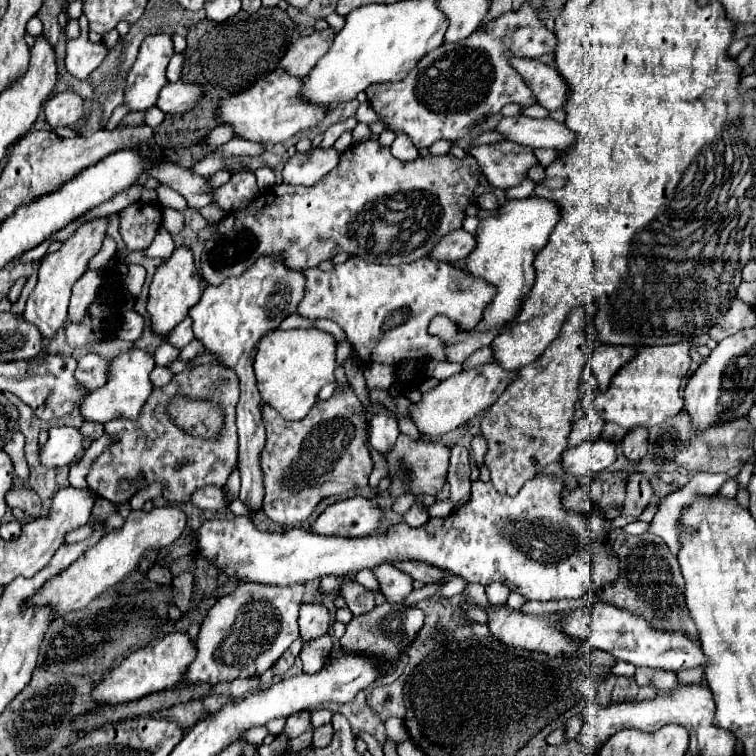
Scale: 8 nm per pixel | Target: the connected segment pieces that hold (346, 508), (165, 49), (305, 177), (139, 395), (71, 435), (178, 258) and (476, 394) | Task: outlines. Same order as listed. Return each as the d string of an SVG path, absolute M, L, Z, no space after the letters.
M356 495L326 507L310 531L324 537L364 537L376 531L380 523L382 511L376 501Z
M150 35L144 39L140 53L128 73L126 103L134 111L146 111L156 105L158 91L168 83L166 65L174 55L174 43L170 35Z
M314 147L310 153L296 153L288 159L282 177L288 185L316 185L326 173L330 173L340 161L340 155L330 149Z
M130 349L128 353L120 353L114 359L110 359L106 385L88 393L86 401L82 401L82 405L80 405L82 419L96 421L96 423L106 423L106 421L118 419L118 417L136 419L142 411L142 405L146 403L146 399L152 393L152 383L148 377L152 369L154 369L154 359L150 353L146 353L142 349Z
M54 427L44 445L38 447L40 465L46 469L58 469L70 465L82 449L82 433L74 427Z
M186 247L176 249L170 259L166 263L162 263L150 283L150 291L148 291L148 303L146 303L146 311L150 317L150 329L156 335L166 337L186 315L188 309L194 307L194 303L200 299L202 291L200 291L200 273L194 265L194 257L192 251Z
M486 363L480 367L474 367L470 371L460 371L444 381L440 381L434 389L426 391L422 395L422 401L414 403L410 407L410 419L418 427L418 431L426 437L442 437L448 431L458 429L460 425L474 419L478 413L486 411L500 395L502 391L516 379L516 373L502 373L502 367L498 363Z

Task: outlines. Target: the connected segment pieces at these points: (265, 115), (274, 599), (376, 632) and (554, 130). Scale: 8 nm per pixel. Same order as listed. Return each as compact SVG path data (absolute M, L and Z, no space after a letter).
M276 69L266 77L258 79L248 89L234 93L216 109L218 125L230 125L240 139L260 141L260 143L280 143L290 139L292 135L316 127L316 123L326 115L324 107L310 105L306 101L298 101L298 91L302 87L302 79L288 75L284 69Z
M240 583L236 591L218 599L206 613L200 631L194 639L196 659L184 673L184 683L208 683L234 681L246 677L260 677L270 669L282 653L298 637L298 609L304 595L304 585L254 585Z
M384 603L384 605L374 607L372 611L364 613L364 615L354 617L346 625L346 633L340 639L340 647L346 653L366 653L368 657L378 659L380 661L378 663L380 675L386 677L386 675L392 675L396 671L396 667L400 665L402 651L410 645L410 641L414 641L414 637L422 629L422 623L424 623L424 613L420 609Z
M524 115L518 117L502 117L496 125L496 131L518 145L526 145L532 149L550 147L562 151L574 143L574 133L564 125L550 117L546 119L530 119Z

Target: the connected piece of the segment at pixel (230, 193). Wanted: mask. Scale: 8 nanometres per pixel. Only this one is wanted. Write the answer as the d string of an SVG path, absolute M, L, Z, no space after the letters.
M238 171L230 177L230 181L214 191L214 205L218 205L224 213L234 213L242 209L250 199L258 195L256 177L252 171Z

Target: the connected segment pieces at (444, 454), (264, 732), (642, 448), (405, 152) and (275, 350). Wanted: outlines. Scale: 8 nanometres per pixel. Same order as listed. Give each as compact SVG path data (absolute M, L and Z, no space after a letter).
M400 433L398 441L394 443L394 449L390 449L390 453L384 453L382 457L386 459L388 465L388 479L390 479L388 493L392 499L398 499L404 493L412 493L416 497L422 493L438 495L446 485L450 447L444 443L434 443L428 439L412 439Z
M258 726L246 731L243 734L243 739L249 743L262 743L263 739L269 735L269 731L265 726Z
M634 429L622 439L622 451L630 463L640 461L646 455L648 449L648 431L646 429Z
M396 133L396 141L392 143L392 155L400 161L414 161L418 157L418 149L412 145L410 137Z
M276 329L260 343L254 357L254 371L262 401L274 407L284 419L298 421L308 415L320 389L334 381L336 341L320 329Z

